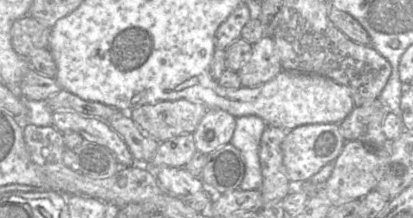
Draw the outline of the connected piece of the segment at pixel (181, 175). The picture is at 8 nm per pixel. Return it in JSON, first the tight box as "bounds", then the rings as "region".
{"bounds":[155,166,204,196],"region":[[[163,166],[155,171],[160,186],[176,196],[185,196],[204,190],[200,177],[191,175],[185,167]]]}

